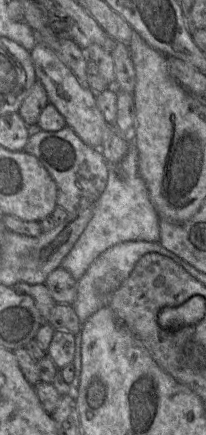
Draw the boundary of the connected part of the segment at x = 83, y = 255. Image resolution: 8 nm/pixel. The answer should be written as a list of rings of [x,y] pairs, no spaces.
[[[129,144],[127,155],[120,163],[108,163],[106,188],[93,205],[93,216],[87,227],[63,259],[61,266],[78,282],[90,265],[109,248],[127,241],[159,243],[159,216],[138,169],[138,152]]]

